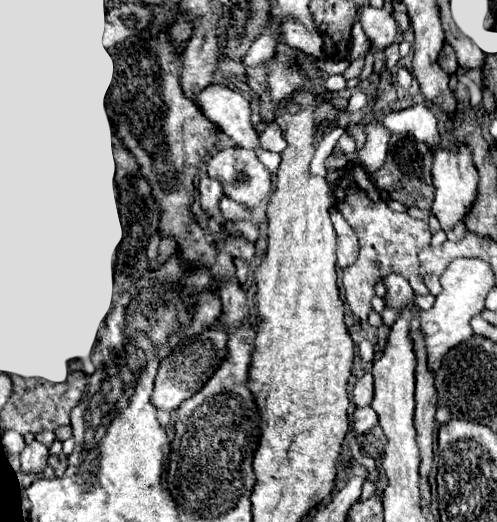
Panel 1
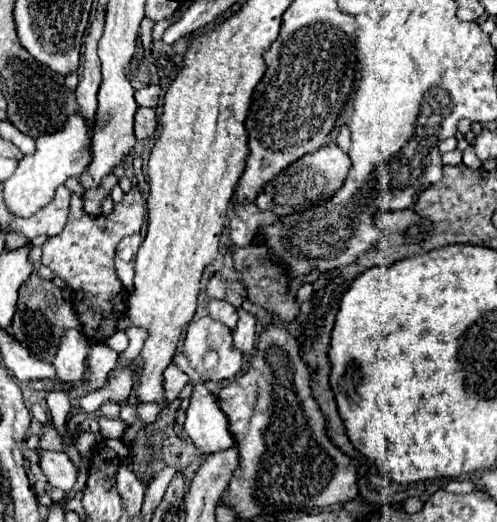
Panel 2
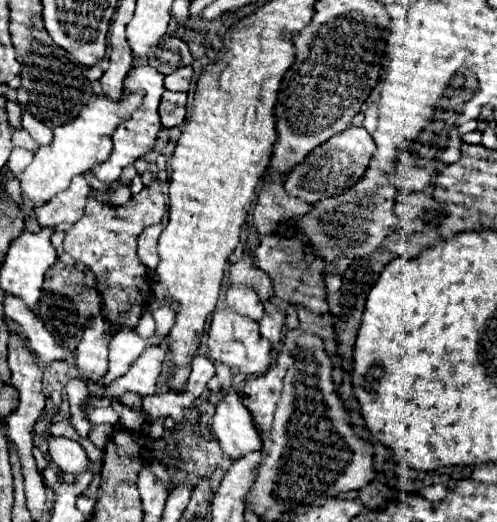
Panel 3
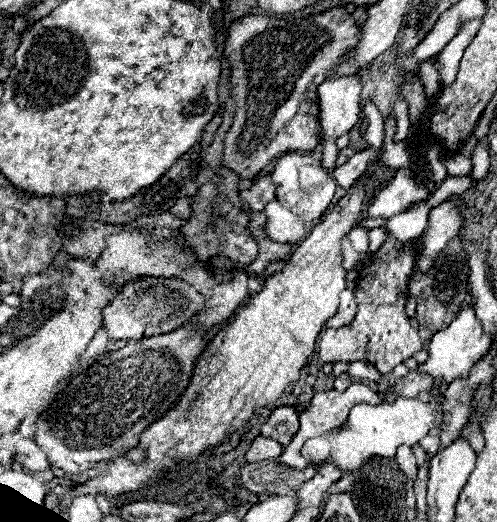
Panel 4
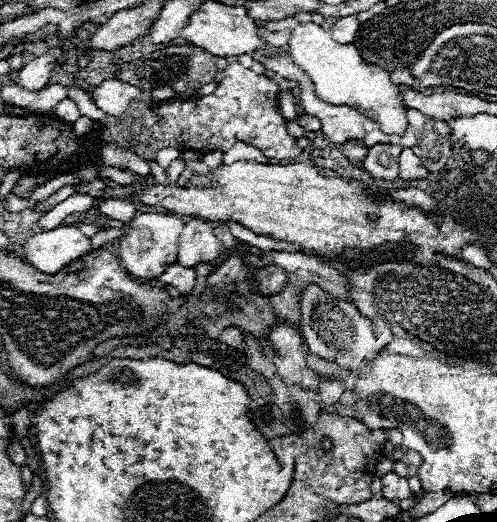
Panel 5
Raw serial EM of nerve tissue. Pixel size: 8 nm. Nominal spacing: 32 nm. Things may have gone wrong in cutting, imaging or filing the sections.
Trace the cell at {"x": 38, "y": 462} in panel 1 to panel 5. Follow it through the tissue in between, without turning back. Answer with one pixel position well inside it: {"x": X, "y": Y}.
{"x": 392, "y": 487}

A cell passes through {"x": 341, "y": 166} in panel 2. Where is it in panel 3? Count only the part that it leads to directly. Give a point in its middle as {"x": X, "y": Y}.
{"x": 341, "y": 162}

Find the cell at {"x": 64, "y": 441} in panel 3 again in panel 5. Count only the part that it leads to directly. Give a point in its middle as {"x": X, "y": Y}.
{"x": 34, "y": 76}

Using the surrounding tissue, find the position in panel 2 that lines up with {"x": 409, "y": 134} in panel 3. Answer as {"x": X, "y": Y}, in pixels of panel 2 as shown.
{"x": 387, "y": 152}

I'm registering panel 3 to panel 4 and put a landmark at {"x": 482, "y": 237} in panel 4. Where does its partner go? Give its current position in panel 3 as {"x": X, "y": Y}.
{"x": 48, "y": 368}

